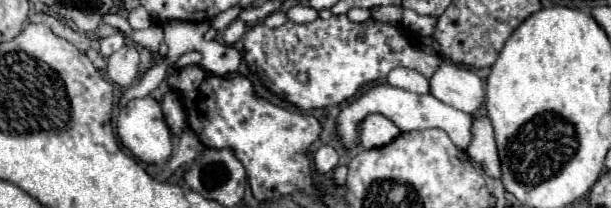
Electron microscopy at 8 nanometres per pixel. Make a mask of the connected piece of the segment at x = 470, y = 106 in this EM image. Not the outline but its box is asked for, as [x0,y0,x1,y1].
[430,59,484,113]

